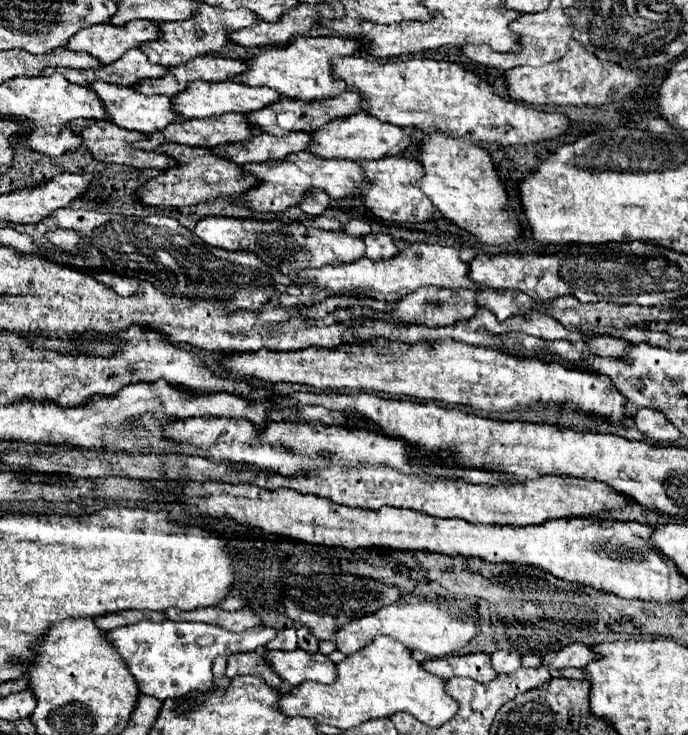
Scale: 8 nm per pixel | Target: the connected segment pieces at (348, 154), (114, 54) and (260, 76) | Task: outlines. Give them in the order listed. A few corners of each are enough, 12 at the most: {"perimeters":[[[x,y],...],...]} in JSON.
{"perimeters":[[[368,114],[310,132],[320,158],[378,160],[410,146],[408,134]],[[148,20],[96,24],[64,48],[112,64],[130,48],[160,36]],[[298,36],[262,50],[230,80],[282,98],[332,98],[332,56],[358,40]]]}

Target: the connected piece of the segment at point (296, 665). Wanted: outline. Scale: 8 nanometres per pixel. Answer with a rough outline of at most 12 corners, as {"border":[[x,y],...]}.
{"border":[[264,650],[272,670],[292,686],[332,684],[334,664],[320,652]]}

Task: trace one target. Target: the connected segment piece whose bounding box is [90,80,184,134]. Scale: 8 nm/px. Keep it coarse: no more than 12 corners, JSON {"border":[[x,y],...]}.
{"border":[[102,80],[90,84],[108,120],[154,134],[172,120],[168,96],[146,96]]}

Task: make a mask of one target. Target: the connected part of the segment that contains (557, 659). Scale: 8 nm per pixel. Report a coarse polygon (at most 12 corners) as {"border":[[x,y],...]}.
{"border":[[570,644],[540,656],[550,668],[584,668],[596,660],[590,646]]}

